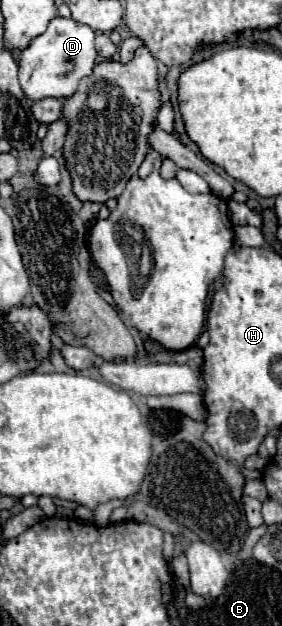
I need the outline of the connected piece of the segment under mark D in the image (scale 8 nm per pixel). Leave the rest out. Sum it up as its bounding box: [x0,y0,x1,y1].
[19,16,95,100]

